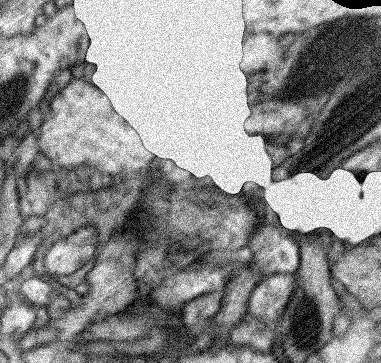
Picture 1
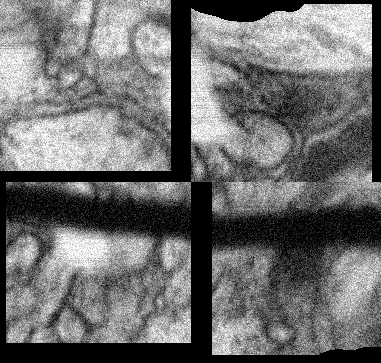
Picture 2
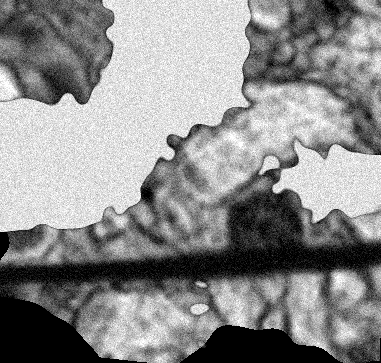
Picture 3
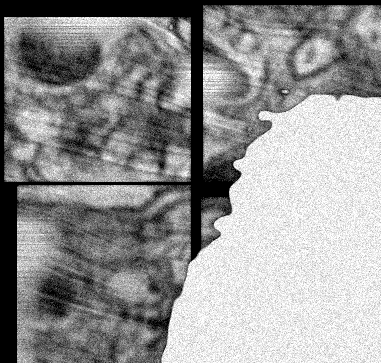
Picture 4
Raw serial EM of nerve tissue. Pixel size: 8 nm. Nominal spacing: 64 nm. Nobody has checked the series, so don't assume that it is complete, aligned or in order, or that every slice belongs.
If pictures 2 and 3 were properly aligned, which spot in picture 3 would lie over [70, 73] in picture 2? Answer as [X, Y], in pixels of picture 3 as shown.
[304, 40]

